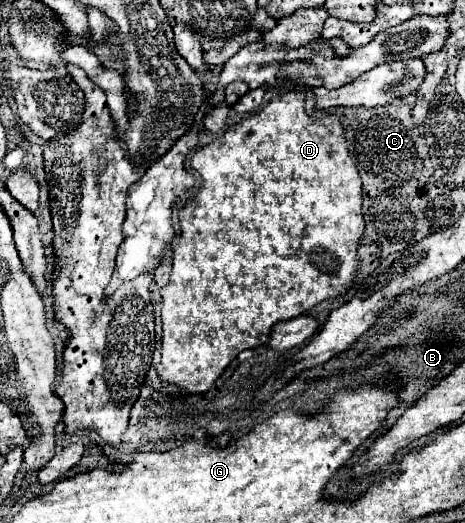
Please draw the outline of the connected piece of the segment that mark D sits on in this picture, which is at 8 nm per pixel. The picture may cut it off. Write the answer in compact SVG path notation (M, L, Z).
M293 91L275 97L271 103L261 107L255 115L243 119L225 129L221 137L211 141L209 145L201 147L191 157L191 167L203 177L201 191L193 195L181 209L179 209L179 223L181 223L181 239L173 243L173 269L169 283L161 287L161 319L163 319L163 347L161 347L161 363L157 367L163 381L175 383L177 387L187 389L189 393L205 393L215 379L223 373L223 369L243 351L257 345L265 345L271 335L271 327L279 321L293 319L303 315L307 309L317 305L323 299L337 297L345 293L359 267L357 259L357 245L365 229L365 221L361 215L361 179L357 167L353 165L343 127L337 115L329 117L309 117L305 113L305 93Z

